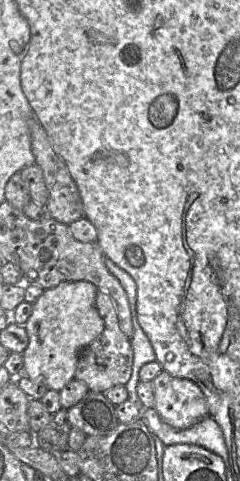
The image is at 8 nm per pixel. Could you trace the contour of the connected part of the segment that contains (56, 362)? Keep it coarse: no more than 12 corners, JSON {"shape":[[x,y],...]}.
{"shape":[[97,290],[43,291],[24,325],[23,374],[56,391],[104,330]]}

